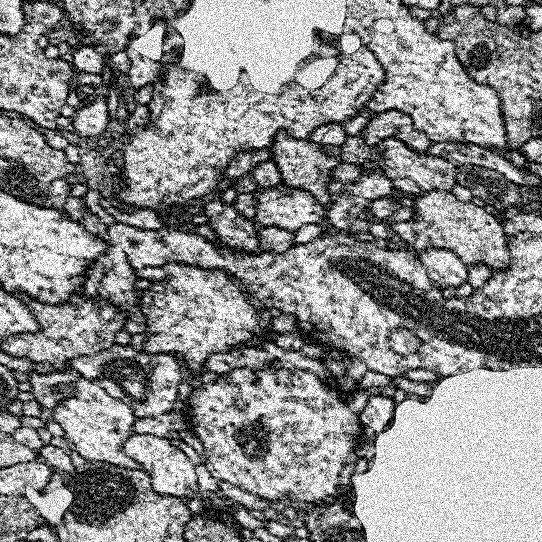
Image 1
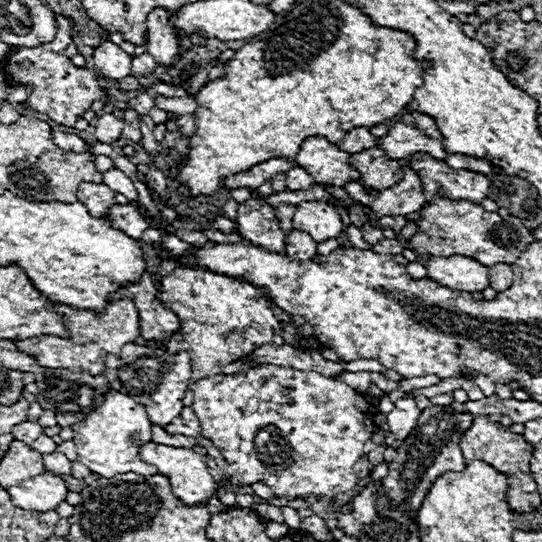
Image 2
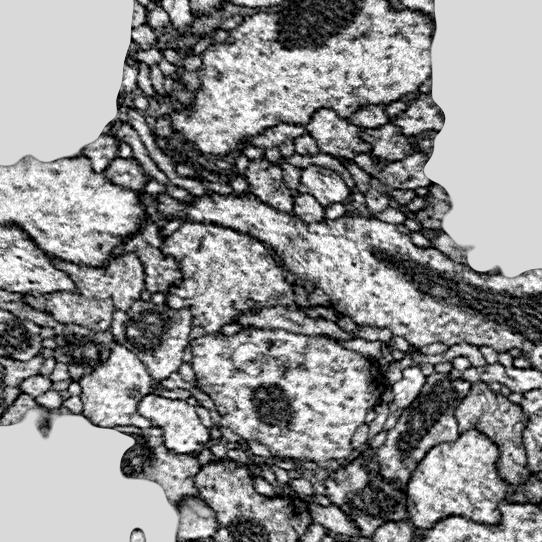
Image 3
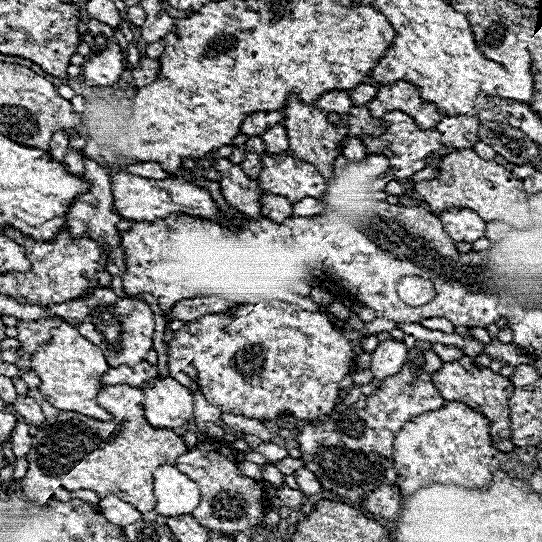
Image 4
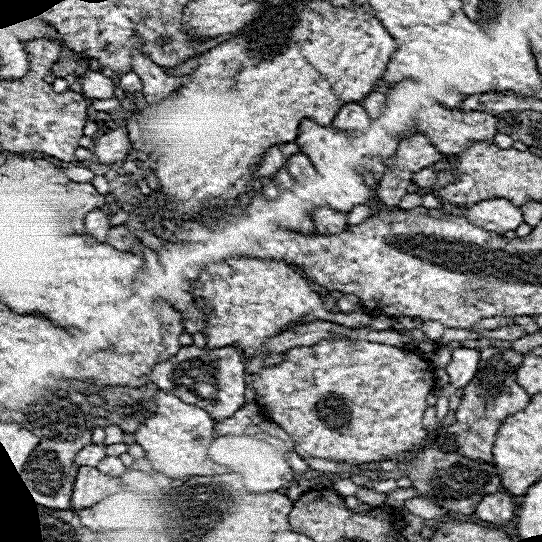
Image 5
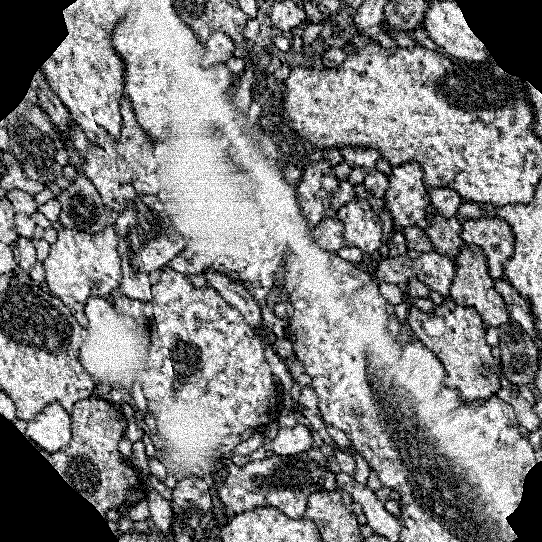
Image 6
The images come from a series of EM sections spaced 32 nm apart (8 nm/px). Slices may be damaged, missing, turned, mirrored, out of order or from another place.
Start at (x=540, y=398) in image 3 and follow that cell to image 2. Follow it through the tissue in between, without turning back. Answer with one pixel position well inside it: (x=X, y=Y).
(x=535, y=431)

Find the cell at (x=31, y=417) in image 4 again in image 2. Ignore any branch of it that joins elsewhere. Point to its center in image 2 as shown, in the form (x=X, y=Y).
(x=57, y=461)

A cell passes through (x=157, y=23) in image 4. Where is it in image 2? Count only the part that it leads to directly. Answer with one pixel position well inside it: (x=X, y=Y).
(x=163, y=44)

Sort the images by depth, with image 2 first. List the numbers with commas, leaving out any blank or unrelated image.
2, 3, 6, 5, 1, 4

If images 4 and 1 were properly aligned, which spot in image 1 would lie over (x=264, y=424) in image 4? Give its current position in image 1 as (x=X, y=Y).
(x=266, y=500)

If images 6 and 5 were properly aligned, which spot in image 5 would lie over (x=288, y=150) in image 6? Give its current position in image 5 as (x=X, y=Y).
(x=224, y=222)

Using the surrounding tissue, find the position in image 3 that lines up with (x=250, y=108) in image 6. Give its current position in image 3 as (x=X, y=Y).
(x=164, y=170)

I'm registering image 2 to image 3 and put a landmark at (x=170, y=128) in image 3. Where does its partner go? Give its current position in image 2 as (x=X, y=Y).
(x=161, y=174)

